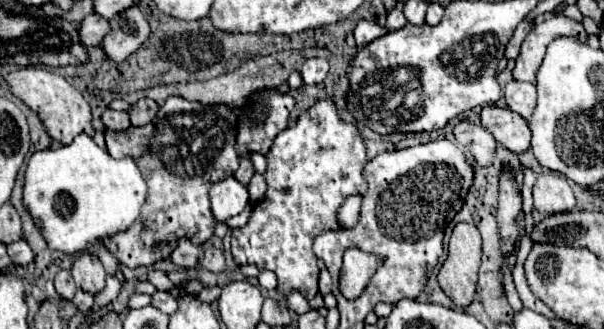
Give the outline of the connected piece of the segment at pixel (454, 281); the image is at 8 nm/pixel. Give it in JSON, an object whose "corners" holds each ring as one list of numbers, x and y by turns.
{"corners":[[457,223,449,239,449,251,437,281,457,307,467,307,475,297,481,263,481,235,475,225]]}

